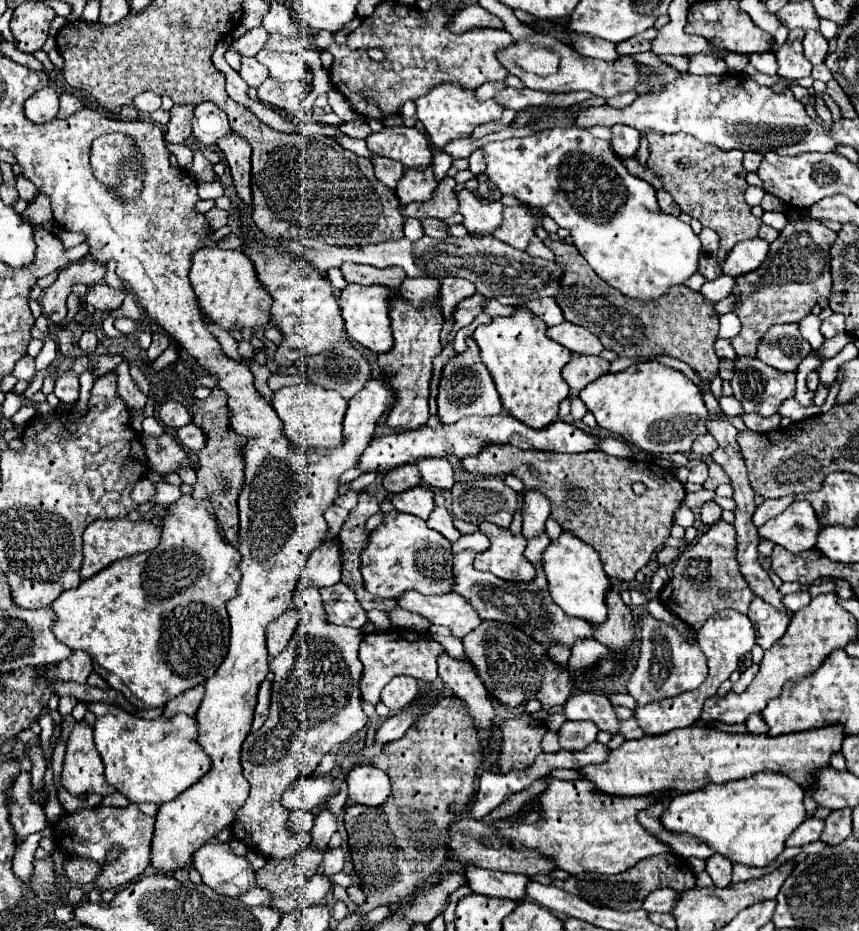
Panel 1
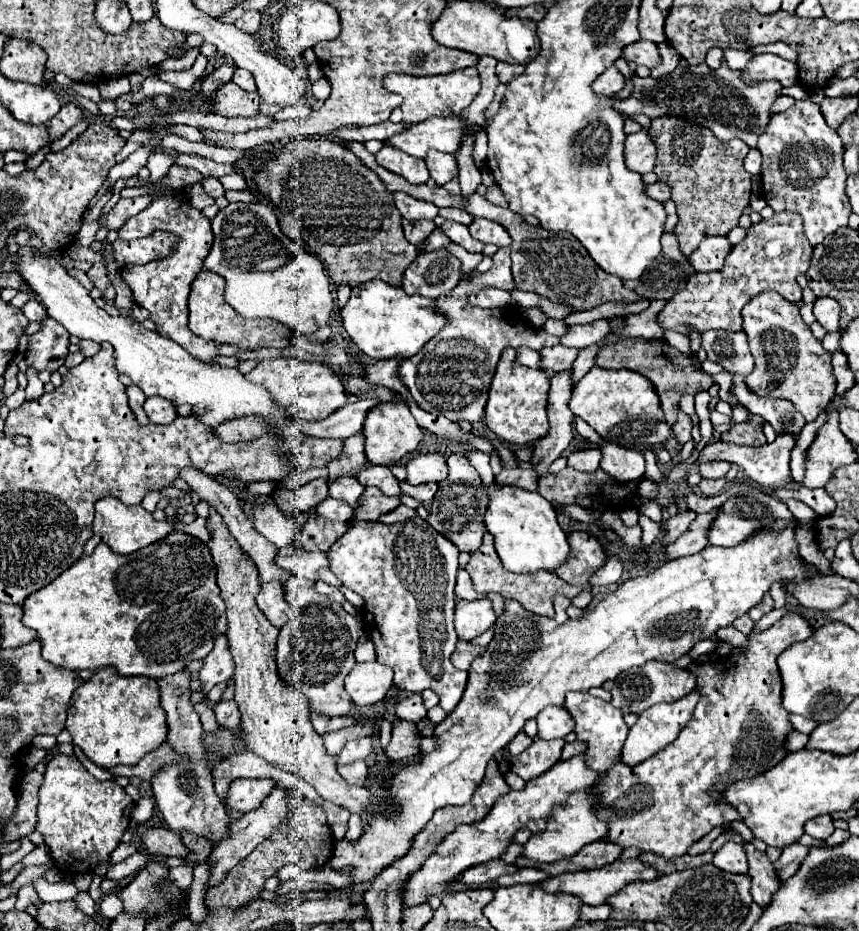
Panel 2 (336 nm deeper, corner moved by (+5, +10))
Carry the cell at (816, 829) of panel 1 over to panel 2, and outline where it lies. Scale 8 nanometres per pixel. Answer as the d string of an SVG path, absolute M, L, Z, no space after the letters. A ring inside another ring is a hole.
M826 814L826 816L818 816L818 818L814 818L814 820L808 820L804 830L806 830L806 834L810 834L812 838L826 840L826 838L834 832L834 824L832 824L832 818Z

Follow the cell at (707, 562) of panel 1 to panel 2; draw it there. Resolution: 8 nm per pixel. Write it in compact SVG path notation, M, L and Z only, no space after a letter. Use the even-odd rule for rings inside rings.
M702 478L700 484L698 484L698 488L700 488L702 496L718 496L724 490L726 482L728 482L726 478L718 478L718 480L706 480L706 478Z

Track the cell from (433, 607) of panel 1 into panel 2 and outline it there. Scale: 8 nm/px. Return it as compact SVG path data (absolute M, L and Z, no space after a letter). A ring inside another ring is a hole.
M488 598L466 602L456 600L456 632L460 640L474 640L496 622L496 614L492 610L492 602Z

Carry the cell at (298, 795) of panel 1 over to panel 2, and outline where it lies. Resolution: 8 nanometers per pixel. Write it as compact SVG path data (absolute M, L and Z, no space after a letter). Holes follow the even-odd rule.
M236 778L230 782L226 792L226 806L236 812L250 812L262 804L262 800L274 788L274 780L250 780L250 778Z

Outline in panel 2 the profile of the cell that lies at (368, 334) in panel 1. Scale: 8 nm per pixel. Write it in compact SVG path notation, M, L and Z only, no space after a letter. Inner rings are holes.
M370 280L352 290L348 304L340 310L344 328L352 342L372 360L388 358L410 358L434 338L444 326L446 316L434 300L422 296L408 296L402 288L386 286L382 280Z

